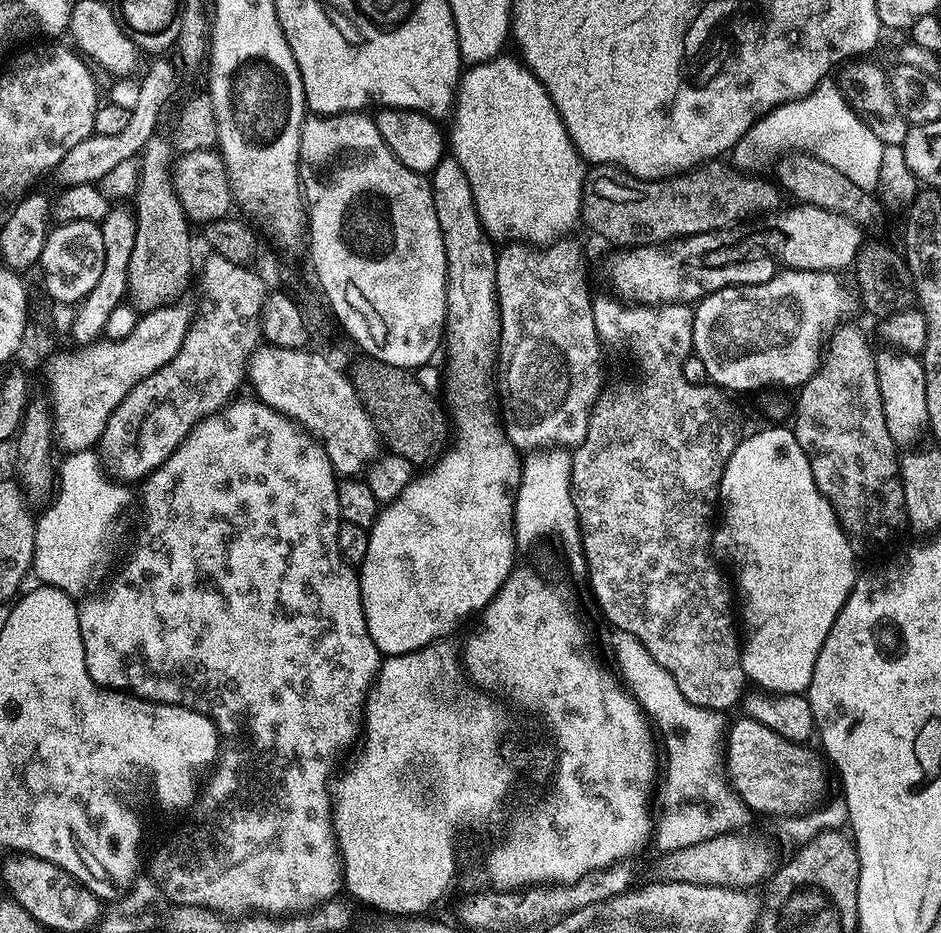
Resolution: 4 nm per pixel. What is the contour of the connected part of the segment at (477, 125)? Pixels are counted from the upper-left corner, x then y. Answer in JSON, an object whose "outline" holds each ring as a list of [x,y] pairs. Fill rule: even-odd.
{"outline":[[[501,54],[490,62],[471,65],[461,75],[450,113],[450,156],[458,162],[458,166],[462,166],[480,218],[493,241],[552,246],[563,241],[567,237],[564,235],[580,220],[586,164],[572,145],[568,131],[542,82],[538,82],[535,74],[515,55],[508,55]]]}

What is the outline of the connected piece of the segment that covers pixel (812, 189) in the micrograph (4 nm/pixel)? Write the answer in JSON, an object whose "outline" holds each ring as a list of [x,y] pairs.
{"outline":[[[815,154],[794,156],[790,160],[784,160],[777,166],[776,172],[780,175],[779,187],[785,193],[788,191],[793,196],[793,201],[812,204],[816,208],[828,208],[831,212],[845,216],[847,220],[860,226],[864,226],[864,223],[876,224],[880,220],[880,212],[876,209],[877,197],[871,192],[862,190],[862,186],[858,186],[855,182],[850,182],[846,174],[834,170],[834,166],[822,162]]]}

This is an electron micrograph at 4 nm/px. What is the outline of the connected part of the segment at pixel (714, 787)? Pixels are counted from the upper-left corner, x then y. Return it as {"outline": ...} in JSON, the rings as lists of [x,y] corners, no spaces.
{"outline":[[[624,638],[618,656],[623,681],[644,711],[657,725],[660,723],[670,731],[676,732],[676,736],[668,740],[668,782],[664,792],[664,814],[661,820],[659,817],[654,828],[654,848],[656,844],[657,853],[676,852],[679,848],[689,848],[715,836],[725,836],[727,832],[747,829],[744,827],[754,819],[754,813],[736,791],[726,767],[725,717],[710,708],[691,704],[674,682],[674,678],[648,653],[642,642]]]}

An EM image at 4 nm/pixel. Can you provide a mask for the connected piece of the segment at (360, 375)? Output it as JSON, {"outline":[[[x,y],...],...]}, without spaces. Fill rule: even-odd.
{"outline":[[[360,358],[350,371],[350,379],[354,390],[366,414],[372,420],[373,429],[384,435],[391,451],[397,456],[406,458],[414,466],[432,452],[440,432],[449,431],[450,420],[445,409],[436,405],[436,400],[415,380],[413,373],[407,368],[390,366],[381,360]]]}

